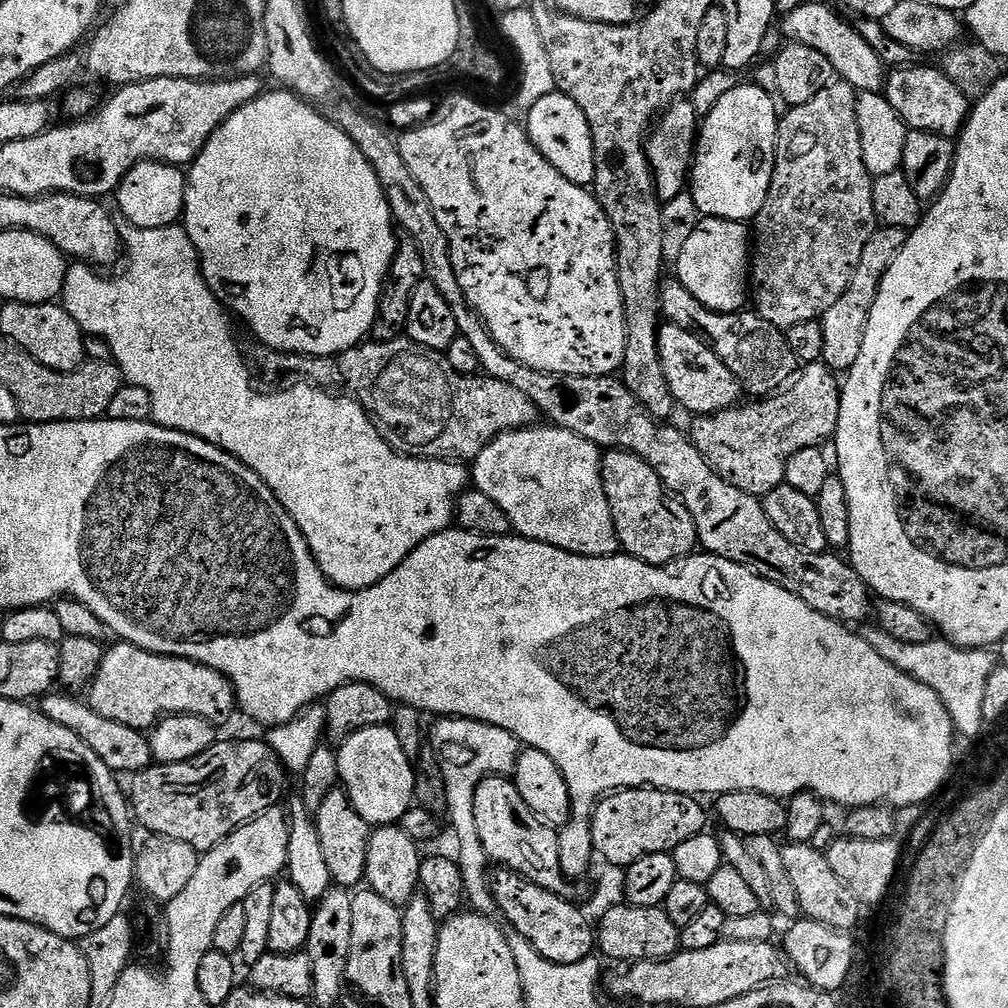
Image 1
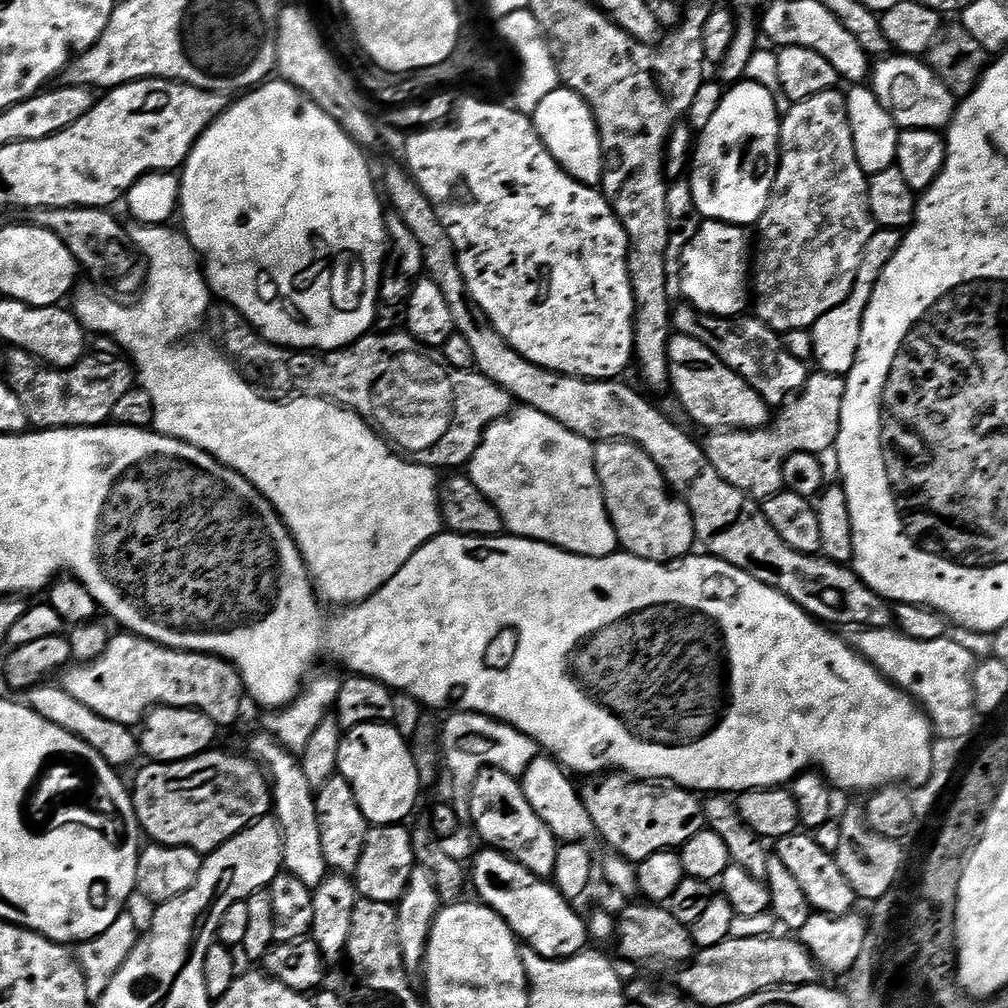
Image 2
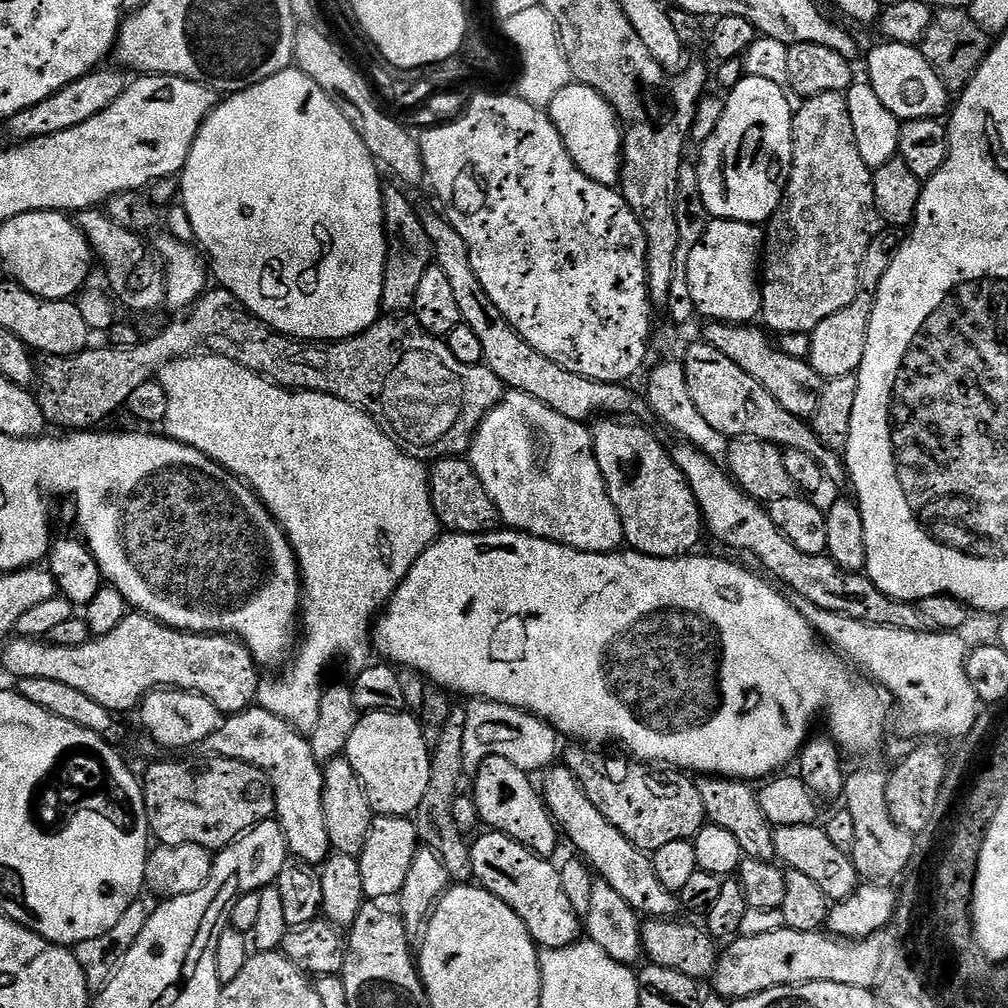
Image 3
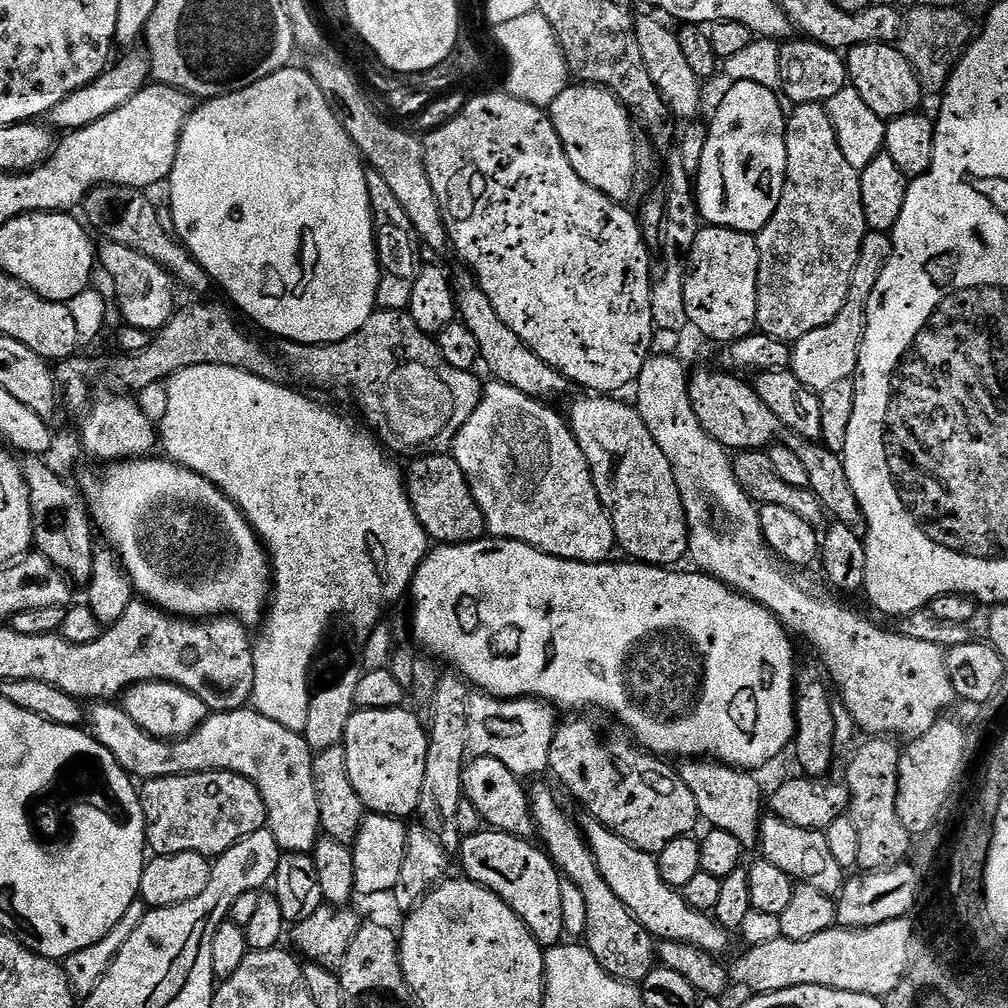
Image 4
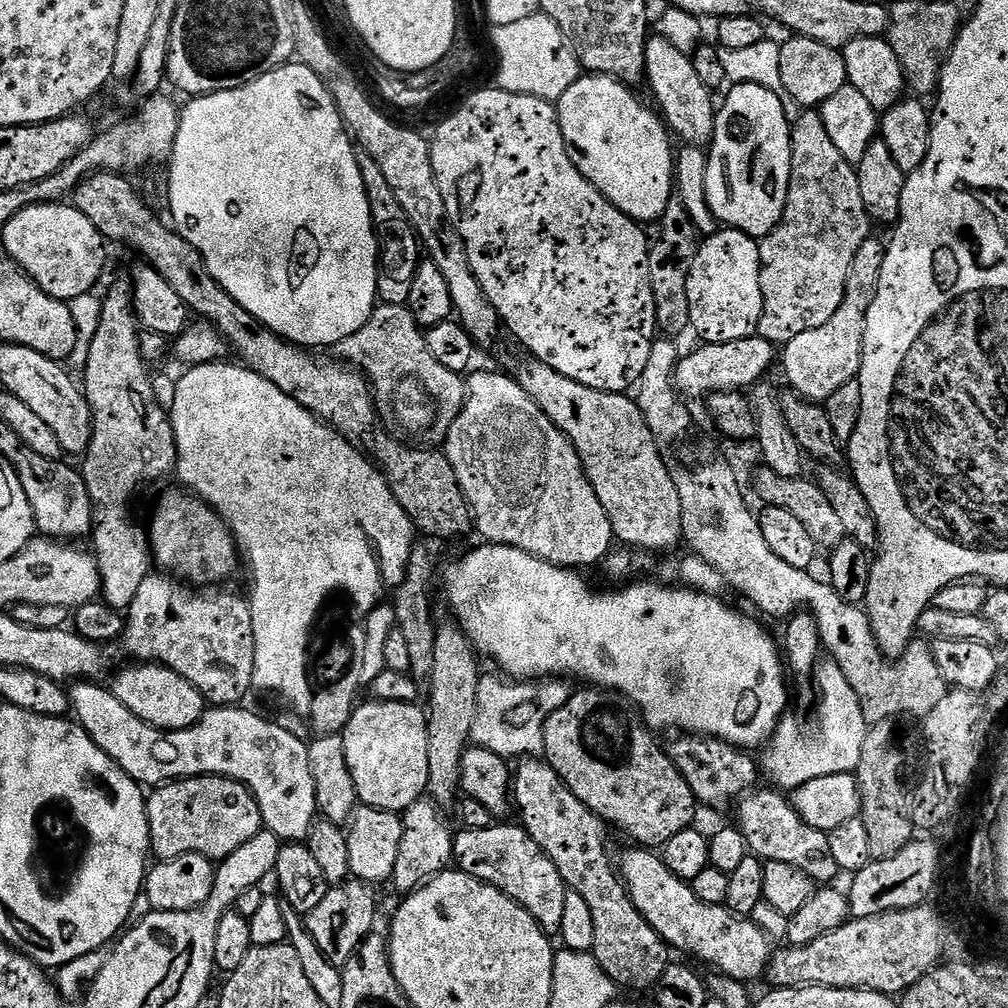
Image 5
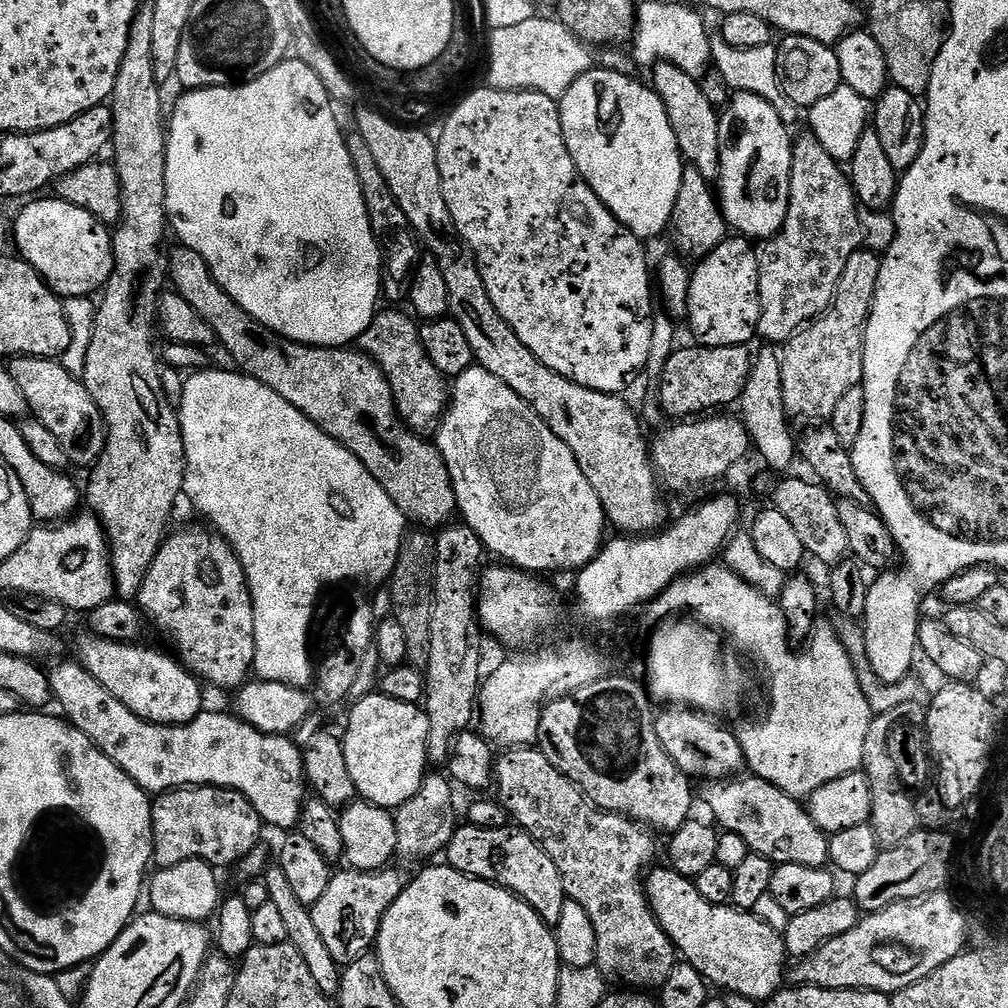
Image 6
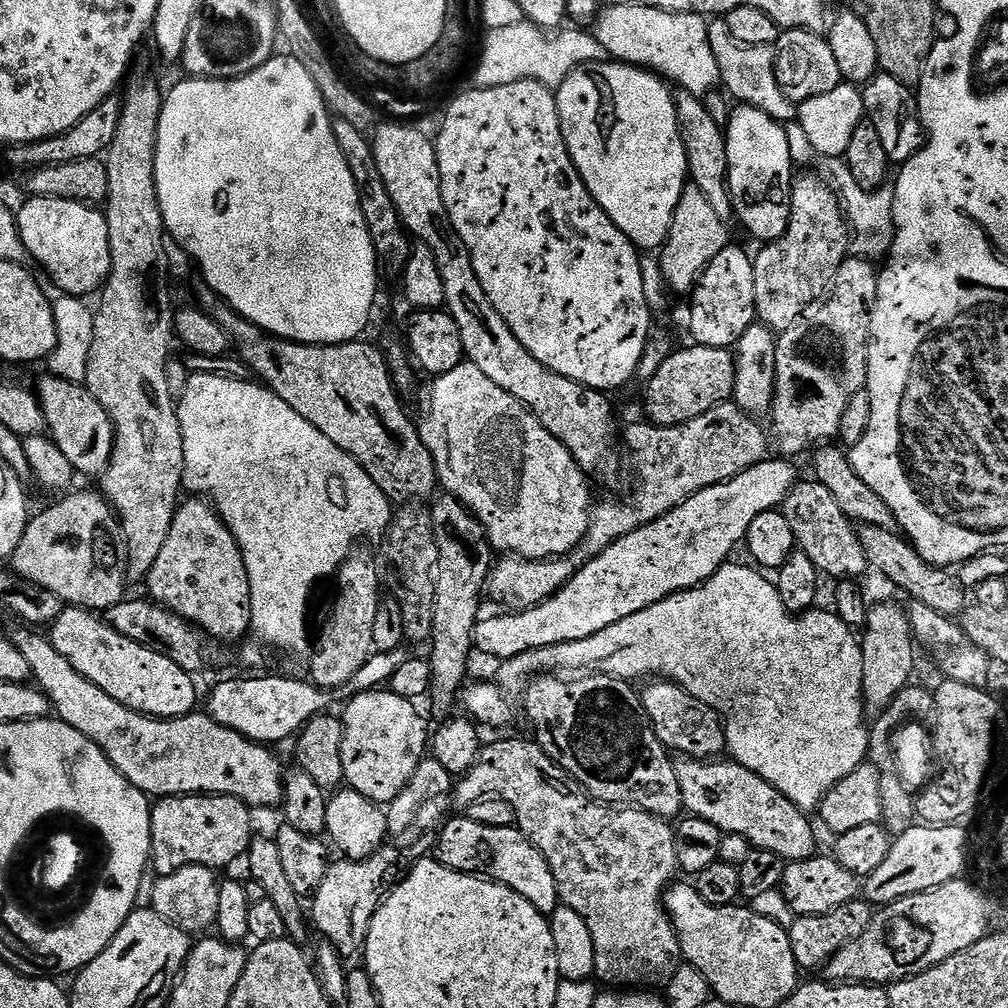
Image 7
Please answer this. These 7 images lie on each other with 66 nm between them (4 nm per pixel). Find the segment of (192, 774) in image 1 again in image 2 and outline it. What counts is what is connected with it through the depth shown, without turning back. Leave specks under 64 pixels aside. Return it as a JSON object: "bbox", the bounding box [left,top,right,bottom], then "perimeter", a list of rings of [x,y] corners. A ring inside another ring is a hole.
{"bbox":[131,750,273,854],"perimeter":[[[209,750],[173,764],[145,763],[145,768],[136,776],[136,788],[134,784],[131,794],[136,817],[143,835],[149,841],[192,848],[201,854],[216,852],[226,842],[230,842],[230,838],[234,838],[257,820],[265,819],[273,811],[272,785],[265,769],[247,755],[231,756],[228,752],[216,751]]]}

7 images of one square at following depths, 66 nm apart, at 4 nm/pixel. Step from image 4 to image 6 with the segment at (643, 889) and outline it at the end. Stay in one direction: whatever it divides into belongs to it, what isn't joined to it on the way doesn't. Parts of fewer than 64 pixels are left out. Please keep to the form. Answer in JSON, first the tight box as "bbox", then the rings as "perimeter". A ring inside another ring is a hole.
{"bbox":[646,866,786,1002],"perimeter":[[[671,866],[655,867],[646,876],[646,895],[652,913],[662,930],[672,940],[677,953],[702,974],[709,985],[725,988],[732,996],[743,996],[745,1000],[767,1002],[786,984],[786,949],[783,935],[775,932],[751,912],[741,912],[728,904],[711,904],[698,894],[695,883],[689,877],[678,874]]]}

